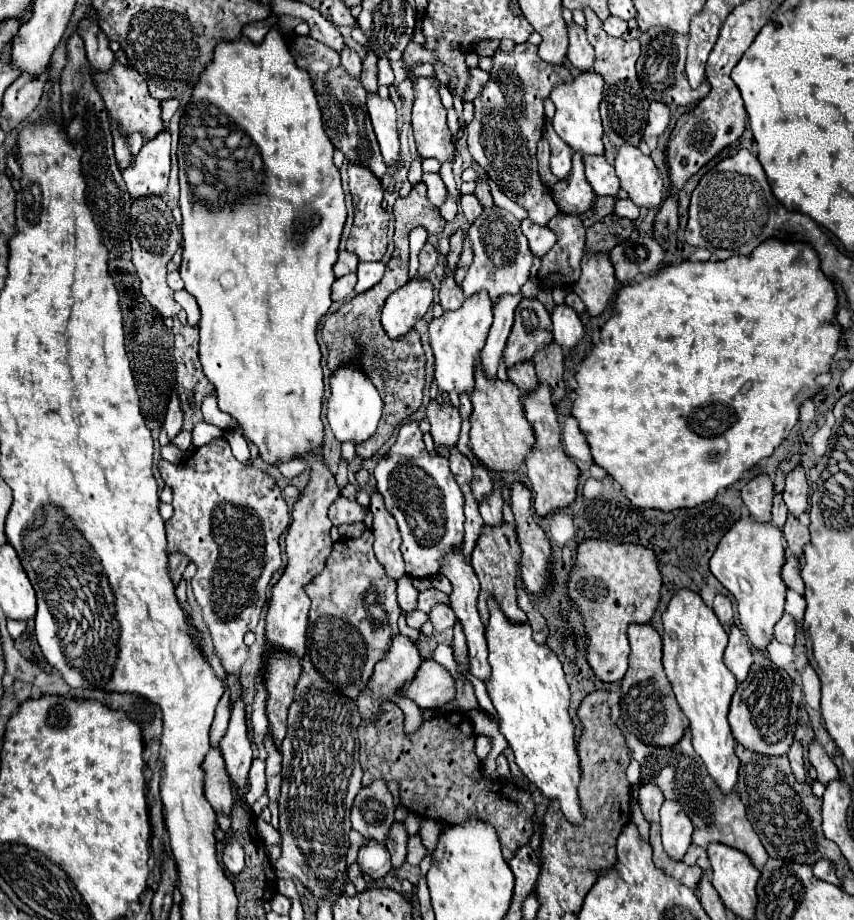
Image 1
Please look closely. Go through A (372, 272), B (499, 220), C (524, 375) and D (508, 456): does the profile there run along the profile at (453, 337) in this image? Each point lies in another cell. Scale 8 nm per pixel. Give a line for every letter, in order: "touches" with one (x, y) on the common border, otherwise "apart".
A: apart
B: touches (480, 291)
C: apart
D: touches (474, 379)

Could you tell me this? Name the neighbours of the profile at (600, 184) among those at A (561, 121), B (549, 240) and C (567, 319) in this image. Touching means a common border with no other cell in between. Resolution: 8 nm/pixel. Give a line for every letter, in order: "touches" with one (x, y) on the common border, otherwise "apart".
A: touches (593, 156)
B: apart
C: apart

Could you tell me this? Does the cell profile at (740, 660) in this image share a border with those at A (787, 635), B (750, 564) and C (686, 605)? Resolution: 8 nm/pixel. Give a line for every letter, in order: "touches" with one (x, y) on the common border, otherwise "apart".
A: apart
B: touches (747, 639)
C: touches (725, 662)

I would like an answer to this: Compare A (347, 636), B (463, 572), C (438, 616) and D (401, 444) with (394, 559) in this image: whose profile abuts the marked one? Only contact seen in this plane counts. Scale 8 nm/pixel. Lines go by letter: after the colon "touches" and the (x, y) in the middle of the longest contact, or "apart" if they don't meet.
A: touches (377, 558)
B: apart
C: apart
D: touches (397, 529)

